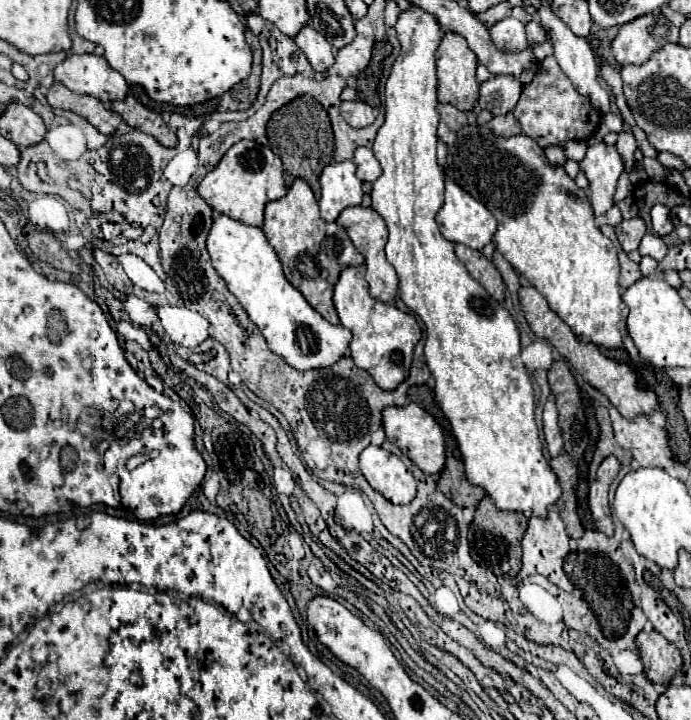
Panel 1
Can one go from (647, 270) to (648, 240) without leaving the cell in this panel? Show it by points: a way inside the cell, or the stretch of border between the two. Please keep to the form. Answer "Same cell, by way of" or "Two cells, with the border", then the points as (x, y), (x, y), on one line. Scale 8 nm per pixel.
Two cells, with the border (642, 257), (651, 256), (651, 258), (654, 258), (658, 263)

